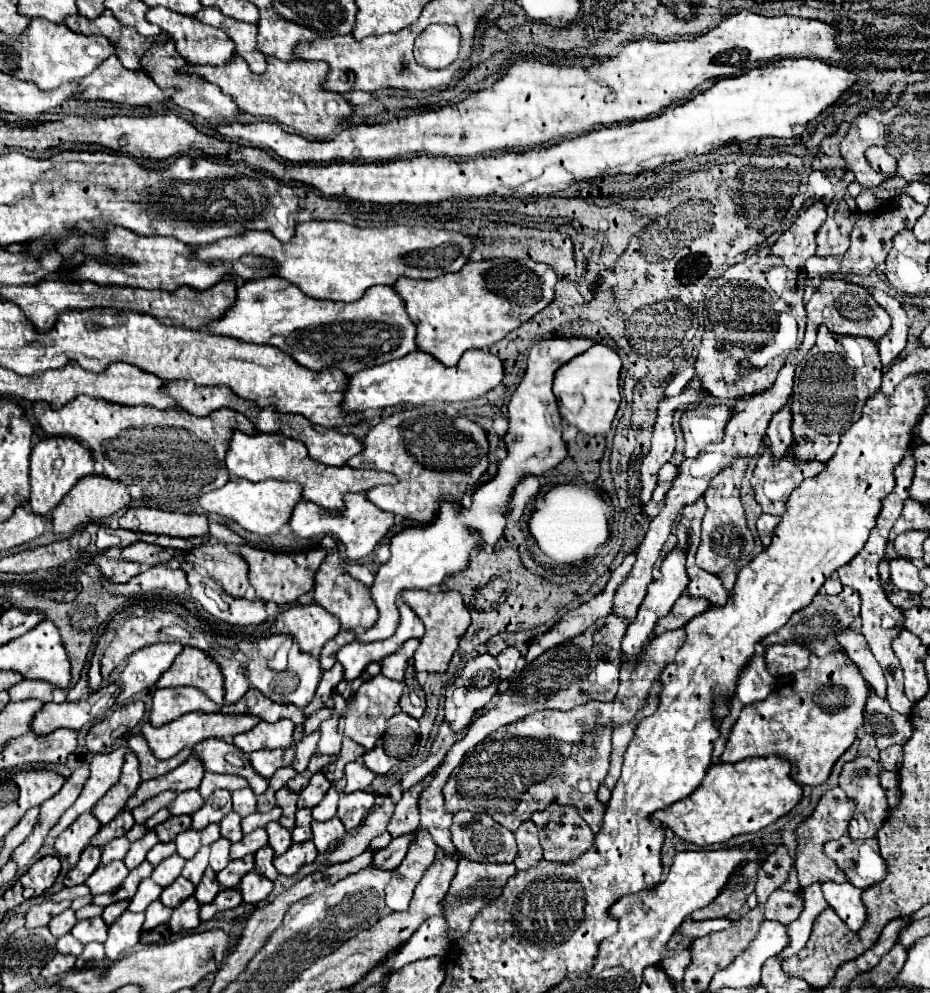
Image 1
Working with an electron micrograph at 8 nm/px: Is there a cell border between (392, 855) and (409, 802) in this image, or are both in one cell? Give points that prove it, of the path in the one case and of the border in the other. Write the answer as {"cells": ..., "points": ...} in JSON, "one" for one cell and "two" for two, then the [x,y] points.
{"cells":"two","points":[[377,850],[384,849],[384,847],[387,847],[394,839],[404,836],[406,835],[406,833],[416,832]]}

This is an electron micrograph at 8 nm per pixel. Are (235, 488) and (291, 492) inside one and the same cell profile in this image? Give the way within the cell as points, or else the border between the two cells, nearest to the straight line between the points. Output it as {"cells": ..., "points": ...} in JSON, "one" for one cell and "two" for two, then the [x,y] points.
{"cells":"one","points":[[263,487]]}

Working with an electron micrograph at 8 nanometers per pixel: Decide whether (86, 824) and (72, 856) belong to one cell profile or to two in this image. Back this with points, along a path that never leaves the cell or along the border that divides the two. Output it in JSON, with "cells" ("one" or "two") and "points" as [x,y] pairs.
{"cells":"one","points":[[81,840]]}

